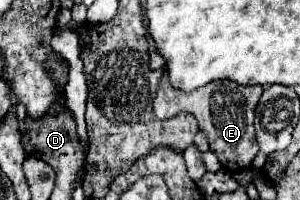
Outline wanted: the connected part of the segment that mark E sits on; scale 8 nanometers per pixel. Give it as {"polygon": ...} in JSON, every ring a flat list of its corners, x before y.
{"polygon":[[162,71,162,79,156,91,156,99,154,99,154,115,158,119,168,119,180,111,192,113,198,119,200,129,206,131,210,149,220,159,222,167,236,173,250,167,258,153,258,143,254,135,254,109,258,105,262,91,264,89,260,85,250,87,250,85,240,85,234,81,212,81,206,87,186,93,182,89,172,87,168,73]]}

